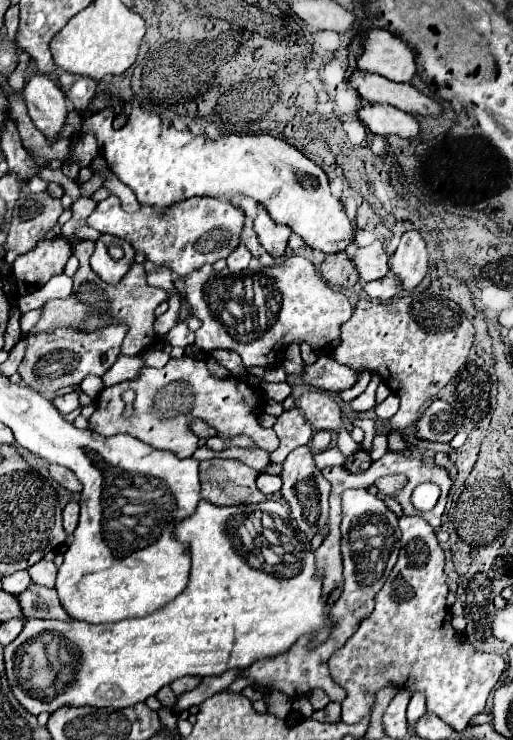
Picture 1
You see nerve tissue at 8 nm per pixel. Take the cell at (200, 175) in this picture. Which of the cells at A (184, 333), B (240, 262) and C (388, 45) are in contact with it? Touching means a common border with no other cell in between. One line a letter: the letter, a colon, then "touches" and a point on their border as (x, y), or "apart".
A: apart
B: apart
C: apart

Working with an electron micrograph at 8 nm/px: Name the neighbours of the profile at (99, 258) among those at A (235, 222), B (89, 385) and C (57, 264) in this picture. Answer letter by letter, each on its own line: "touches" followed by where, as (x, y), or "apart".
A: touches (119, 237)
B: apart
C: apart

